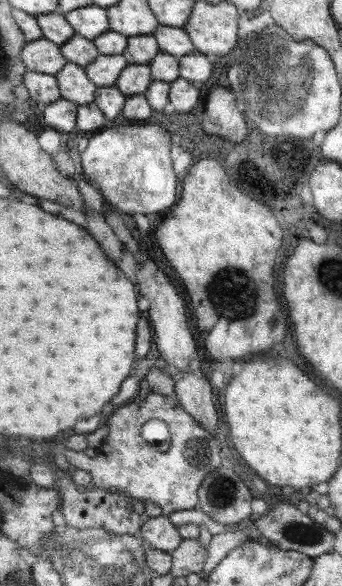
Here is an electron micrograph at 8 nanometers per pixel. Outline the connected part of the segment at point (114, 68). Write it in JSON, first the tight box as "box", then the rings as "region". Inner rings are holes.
{"box":[85,54,128,87],"region":[[[123,54],[120,55],[100,55],[88,64],[85,68],[88,79],[92,80],[97,87],[112,87],[116,85],[116,80],[128,64],[128,60]]]}

